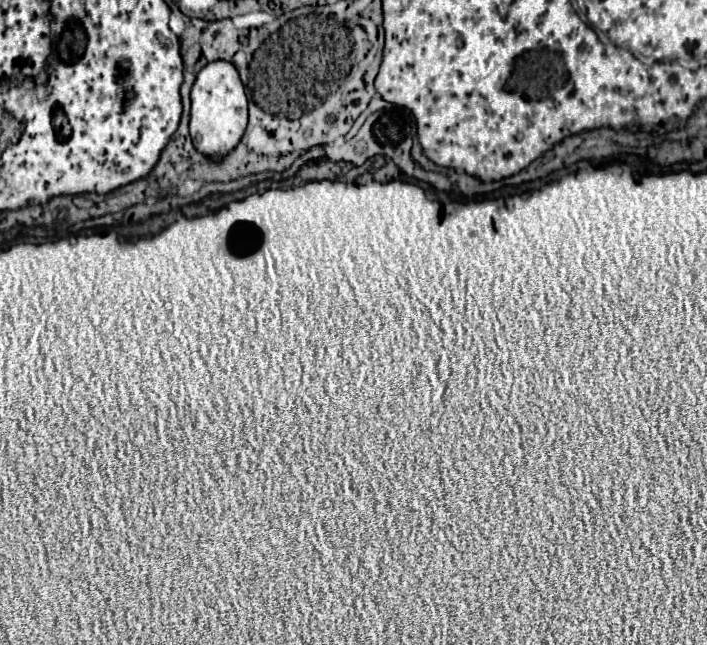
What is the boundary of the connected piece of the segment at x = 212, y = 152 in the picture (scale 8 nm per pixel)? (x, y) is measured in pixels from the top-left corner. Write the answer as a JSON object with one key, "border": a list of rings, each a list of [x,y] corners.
{"border":[[[222,60],[206,64],[192,86],[190,98],[190,136],[194,148],[210,160],[220,162],[238,146],[248,124],[248,100],[236,68],[230,62]]]}

